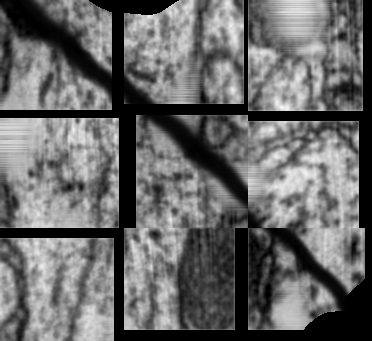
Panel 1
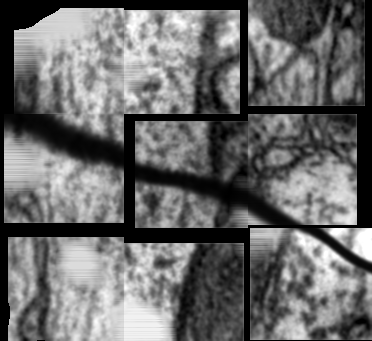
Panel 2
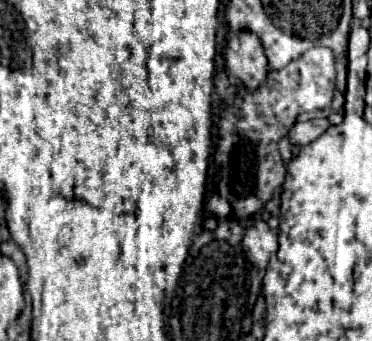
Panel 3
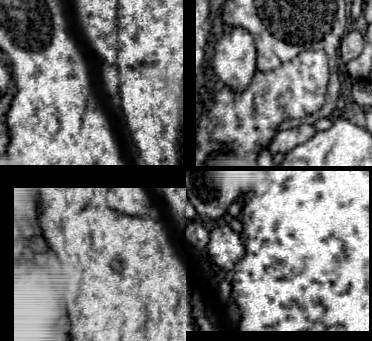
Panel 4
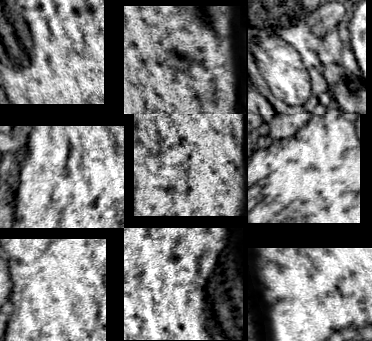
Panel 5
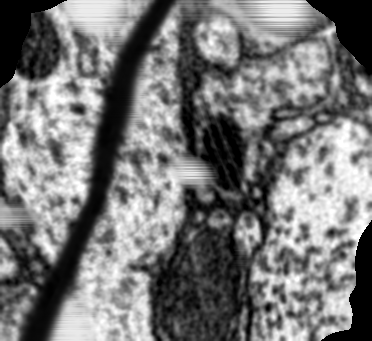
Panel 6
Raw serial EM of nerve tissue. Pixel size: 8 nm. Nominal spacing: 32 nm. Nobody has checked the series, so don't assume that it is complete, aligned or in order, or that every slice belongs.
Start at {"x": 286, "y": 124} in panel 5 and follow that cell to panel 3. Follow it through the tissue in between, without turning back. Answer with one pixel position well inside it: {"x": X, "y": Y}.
{"x": 303, "y": 134}

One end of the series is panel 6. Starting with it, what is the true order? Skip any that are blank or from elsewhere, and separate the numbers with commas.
6, 4, 3, 2, 1, 5

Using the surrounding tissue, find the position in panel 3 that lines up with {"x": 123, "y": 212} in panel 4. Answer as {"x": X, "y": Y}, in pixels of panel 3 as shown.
{"x": 91, "y": 204}

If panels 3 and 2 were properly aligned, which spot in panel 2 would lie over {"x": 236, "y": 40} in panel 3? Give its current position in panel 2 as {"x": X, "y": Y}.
{"x": 225, "y": 64}

